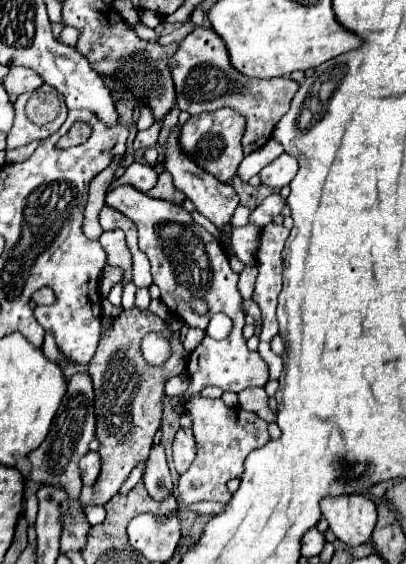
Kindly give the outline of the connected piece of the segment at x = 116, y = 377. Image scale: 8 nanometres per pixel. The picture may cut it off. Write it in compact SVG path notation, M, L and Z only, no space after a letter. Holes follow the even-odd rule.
M123 310L101 334L97 352L89 362L89 376L95 388L95 438L99 440L101 474L93 486L83 486L81 504L105 504L109 502L127 480L137 462L147 460L153 436L159 428L163 414L165 382L185 372L187 354L183 344L173 338L173 330L167 322L149 310ZM147 332L159 332L171 340L173 354L163 366L149 366L141 354L139 342Z

